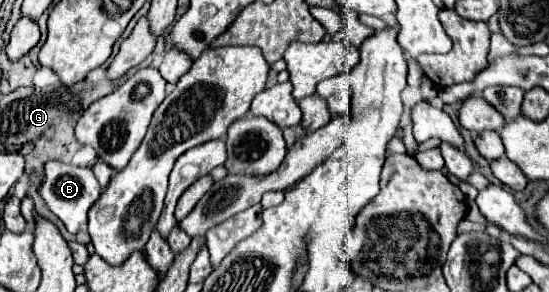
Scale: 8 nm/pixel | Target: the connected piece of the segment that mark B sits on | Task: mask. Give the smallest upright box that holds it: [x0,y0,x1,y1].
[38,160,100,234]

